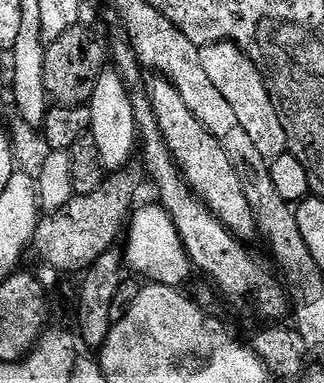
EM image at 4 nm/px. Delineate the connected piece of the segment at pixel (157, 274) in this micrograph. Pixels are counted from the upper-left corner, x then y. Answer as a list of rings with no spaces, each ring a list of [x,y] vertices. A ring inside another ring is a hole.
[[[153,206],[153,208],[137,207],[130,217],[130,223],[126,228],[126,264],[132,268],[145,281],[180,288],[191,278],[194,273],[192,259],[188,251],[184,249],[182,238],[165,208]]]

